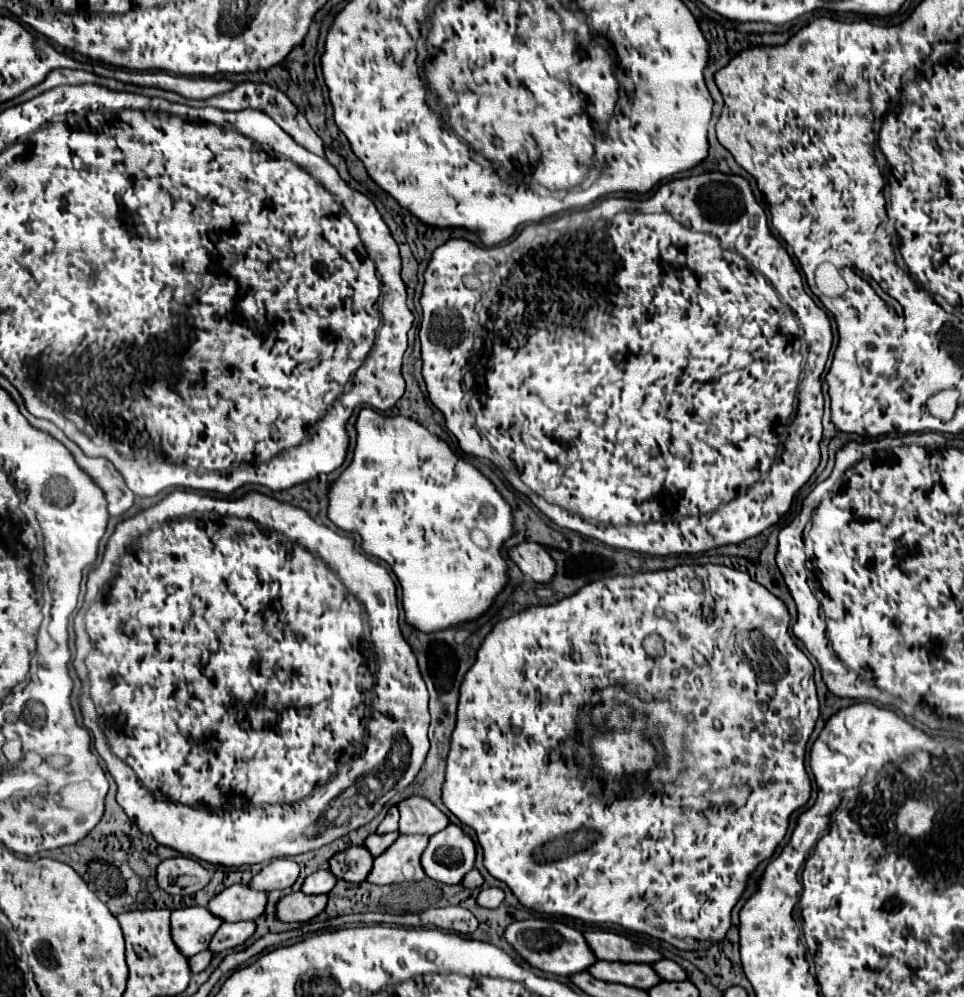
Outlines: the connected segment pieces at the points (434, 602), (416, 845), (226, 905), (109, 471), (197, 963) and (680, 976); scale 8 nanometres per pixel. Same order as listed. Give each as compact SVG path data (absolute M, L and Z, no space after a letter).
M365 407L365 409L361 409L361 413L357 417L355 429L357 429L357 445L355 445L355 451L353 451L353 461L329 489L329 519L337 527L341 527L343 531L359 533L361 539L363 539L363 549L369 555L389 563L391 571L395 573L395 577L399 579L399 583L403 587L403 609L405 609L409 625L413 625L419 631L431 633L431 631L441 631L441 629L453 627L453 625L457 625L461 621L477 619L479 615L483 615L491 607L495 595L507 583L507 565L505 565L505 559L501 555L501 545L503 545L505 539L509 539L513 535L511 507L503 501L499 491L493 487L493 483L485 475L481 475L471 463L459 459L449 449L449 445L445 441L437 439L433 433L429 433L417 421L413 421L409 417L401 417L401 415L397 415L397 417L383 417L383 415L375 413L373 409Z
M399 835L389 849L373 859L367 881L373 885L391 885L425 879L425 873L419 867L419 857L427 847L427 841L429 837L423 835Z
M231 885L217 893L207 909L219 917L225 923L237 923L237 921L255 921L265 909L267 895L255 893L253 889L247 889L247 885Z
M21 409L23 415L27 415L27 421L31 423L31 427L49 433L53 439L57 439L59 443L63 443L71 455L75 457L77 465L101 487L101 491L105 493L107 499L107 511L109 515L123 515L131 505L133 505L133 493L127 489L127 485L123 485L123 477L119 477L119 471L107 461L107 459L93 459L87 457L73 441L69 441L53 423L49 421L39 421L35 417L31 417L25 409Z
M211 951L197 953L195 957L189 959L189 969L191 969L191 973L193 973L193 975L195 975L195 973L201 973L203 969L207 969L209 961L211 961Z
M659 959L659 961L651 963L651 967L663 981L683 981L683 979L687 979L685 971L675 961L669 961L669 959Z

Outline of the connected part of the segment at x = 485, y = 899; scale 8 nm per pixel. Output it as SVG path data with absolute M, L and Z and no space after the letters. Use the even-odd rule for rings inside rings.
M497 887L481 889L481 893L477 895L477 903L479 903L481 907L495 909L495 907L499 907L499 905L503 903L503 897L505 897L505 893L503 893L501 889L497 889Z

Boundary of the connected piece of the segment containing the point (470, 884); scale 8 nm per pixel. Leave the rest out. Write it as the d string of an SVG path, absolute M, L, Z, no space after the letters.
M469 871L465 877L463 877L463 881L461 881L461 885L463 887L467 887L467 889L477 889L477 887L481 887L483 885L483 877L481 877L481 873L479 871Z

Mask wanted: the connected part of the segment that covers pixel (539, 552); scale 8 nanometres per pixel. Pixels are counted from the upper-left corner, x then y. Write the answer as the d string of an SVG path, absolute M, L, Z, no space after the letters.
M519 543L507 551L509 559L533 581L547 583L555 575L555 561L539 543Z

